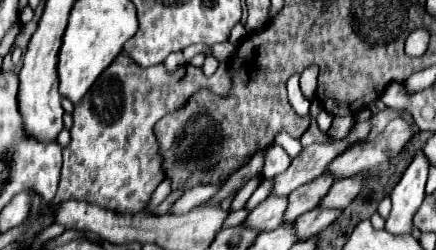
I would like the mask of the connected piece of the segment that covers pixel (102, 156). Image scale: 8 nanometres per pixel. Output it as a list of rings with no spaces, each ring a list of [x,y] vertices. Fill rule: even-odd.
[[[120,53],[74,109],[72,141],[64,149],[60,185],[52,203],[78,199],[116,213],[140,213],[164,177],[154,123],[180,109],[198,87],[206,87],[216,95],[226,93],[230,89],[229,59],[220,62],[215,73],[206,77],[202,67],[190,63],[180,65],[176,71],[168,71],[164,65],[142,69],[126,53]]]

